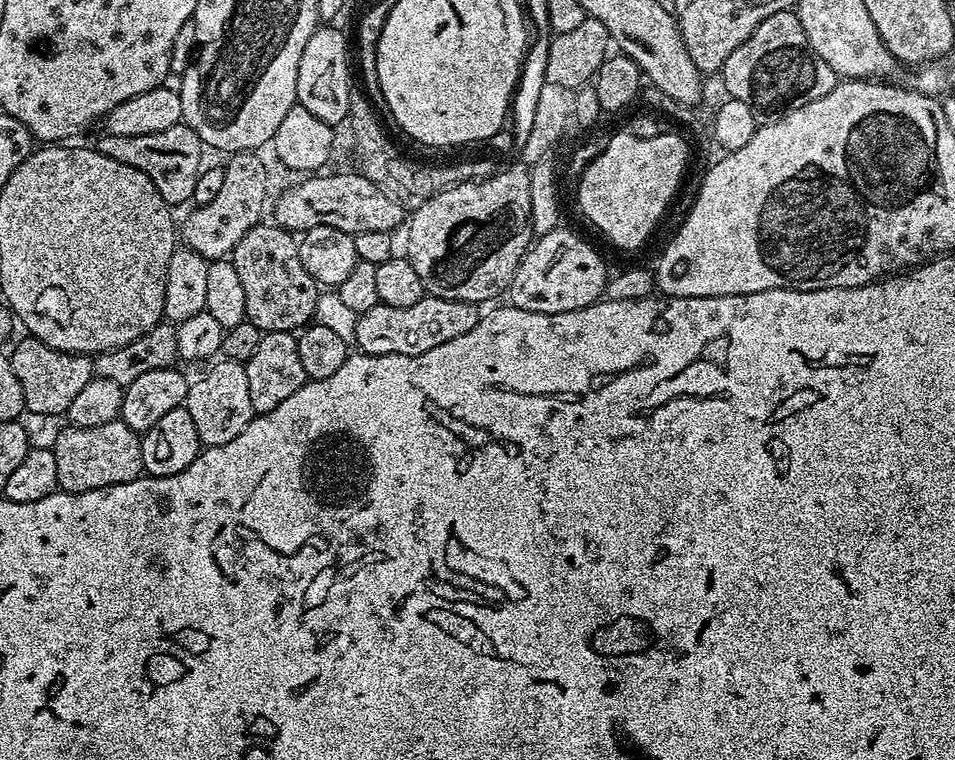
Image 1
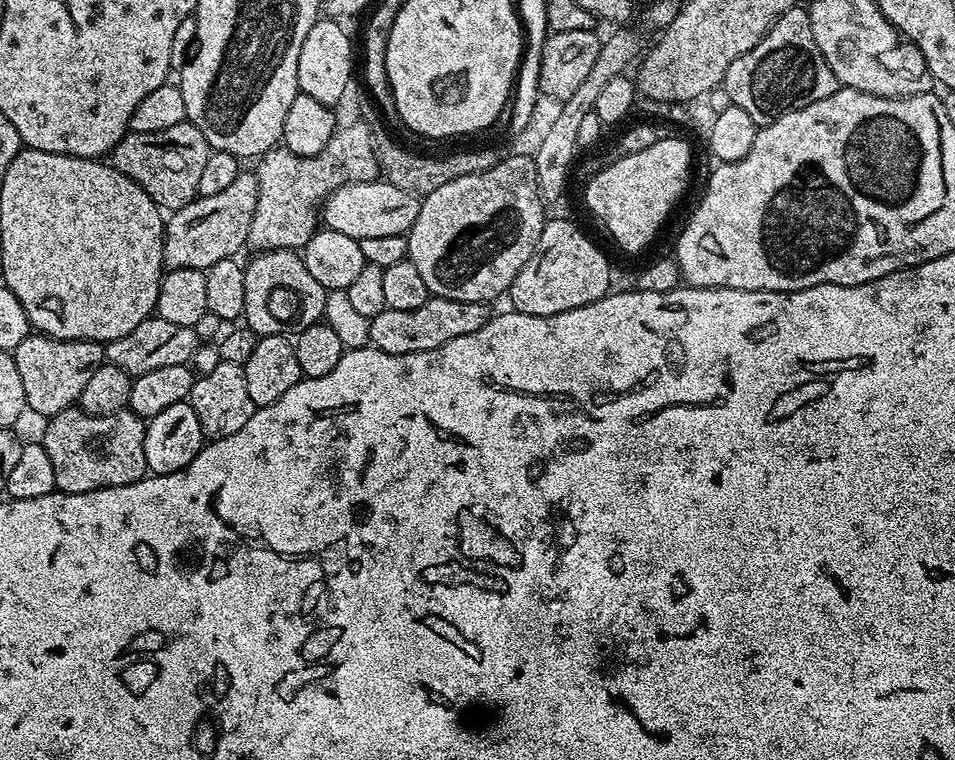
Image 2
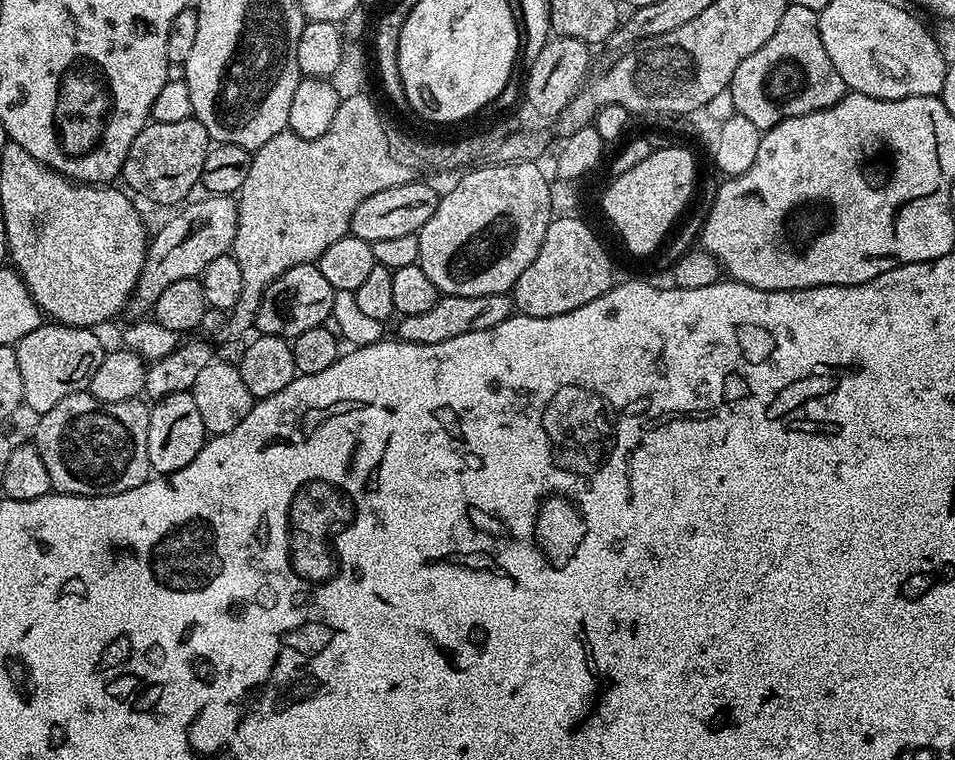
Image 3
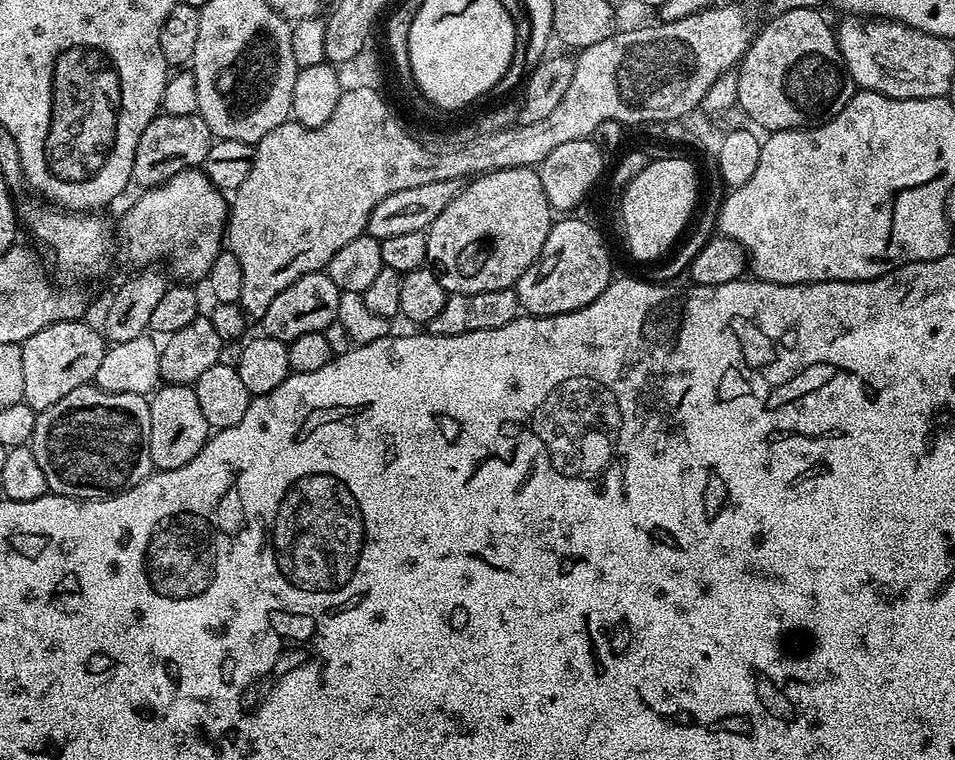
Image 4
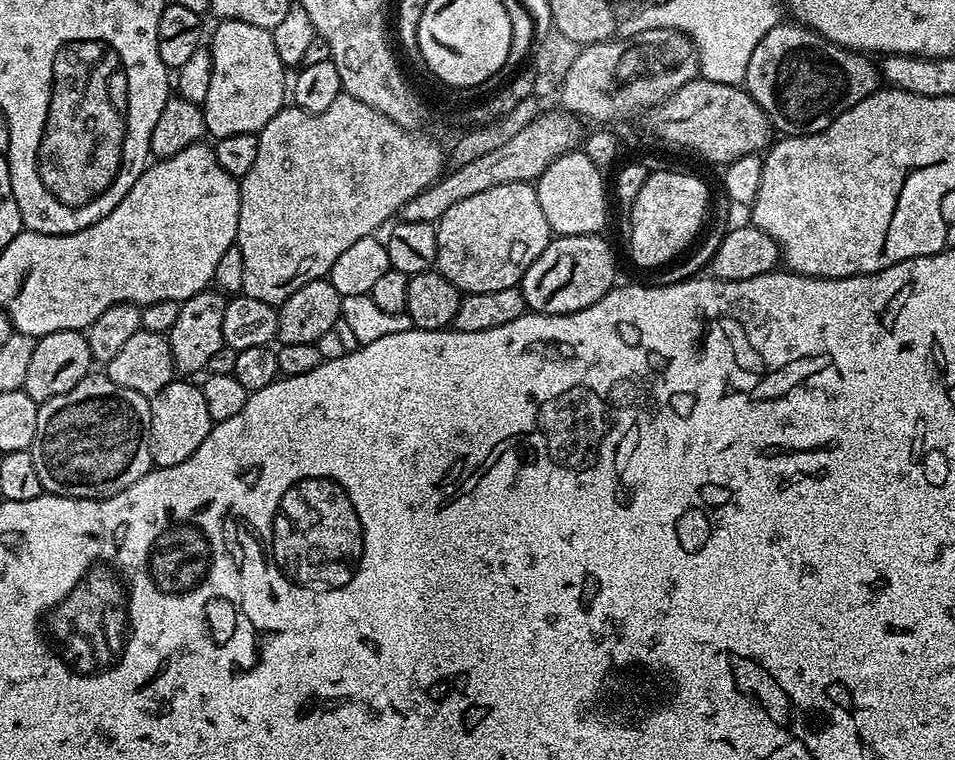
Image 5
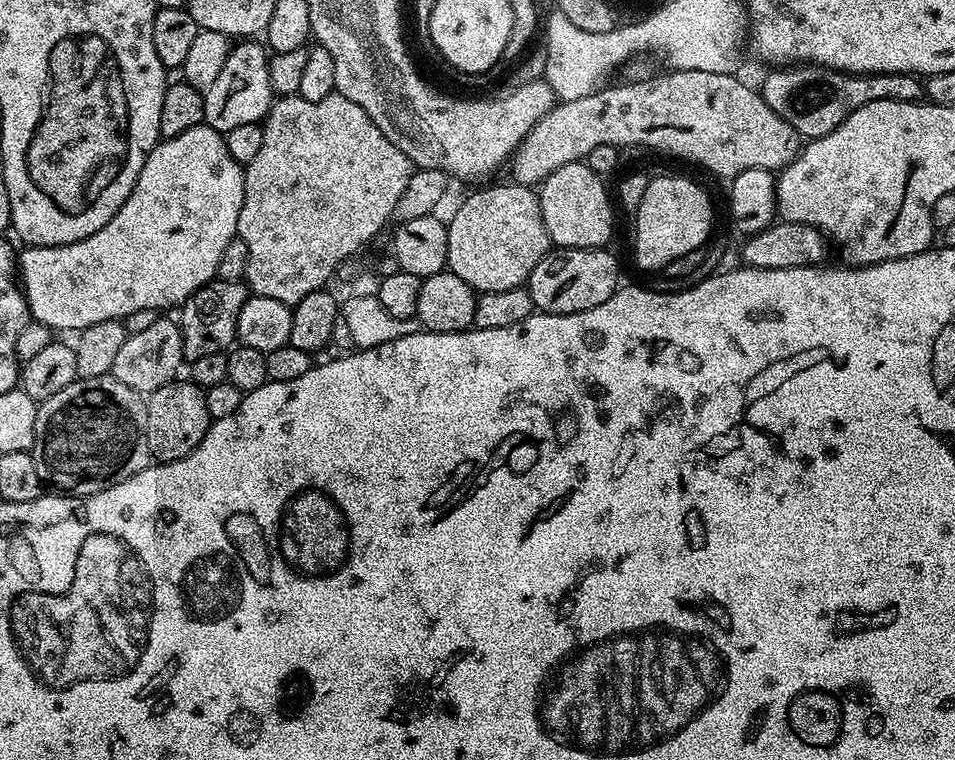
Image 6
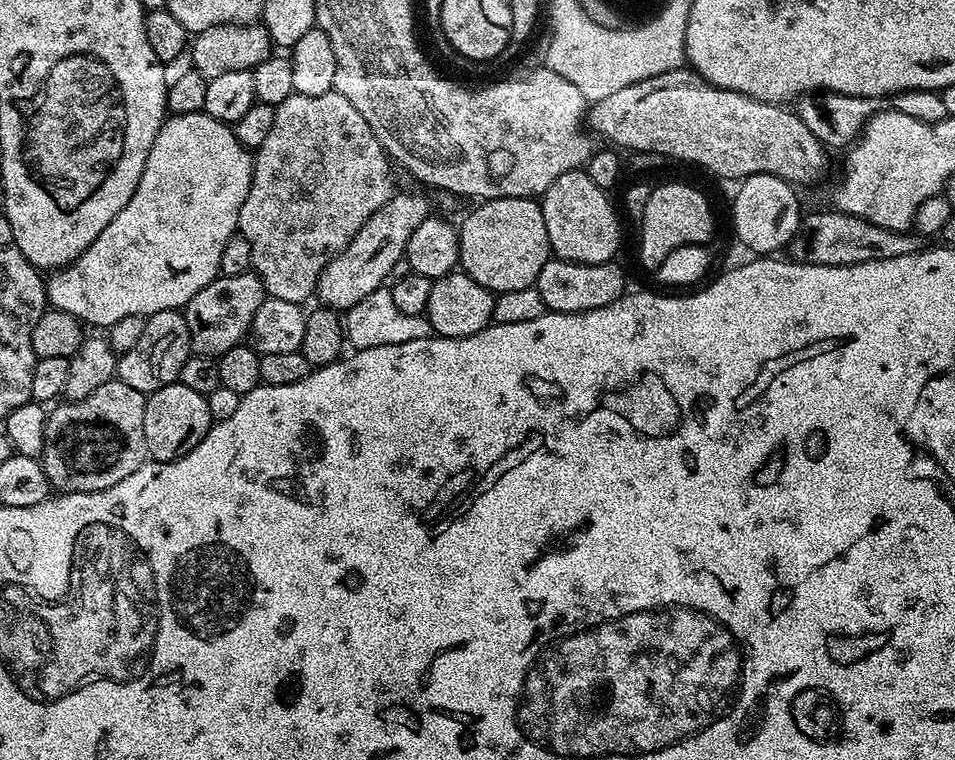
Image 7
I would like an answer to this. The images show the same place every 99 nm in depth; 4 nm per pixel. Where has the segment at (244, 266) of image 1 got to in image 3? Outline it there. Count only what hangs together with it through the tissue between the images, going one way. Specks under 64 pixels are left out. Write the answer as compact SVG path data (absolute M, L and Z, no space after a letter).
M315 263L296 265L265 290L257 308L255 331L266 336L282 336L290 342L298 334L306 334L306 330L314 330L331 321L336 294Z

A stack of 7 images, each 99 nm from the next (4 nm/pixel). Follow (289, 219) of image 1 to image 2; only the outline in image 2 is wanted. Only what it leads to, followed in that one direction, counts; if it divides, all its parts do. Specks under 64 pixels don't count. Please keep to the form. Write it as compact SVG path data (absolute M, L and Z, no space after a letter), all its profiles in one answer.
M387 179L360 180L357 184L345 182L332 192L322 205L322 222L327 229L338 231L339 234L346 234L347 237L358 241L366 238L382 238L389 234L403 236L414 226L414 222L420 213L421 197L415 192L407 192L398 186L388 183Z

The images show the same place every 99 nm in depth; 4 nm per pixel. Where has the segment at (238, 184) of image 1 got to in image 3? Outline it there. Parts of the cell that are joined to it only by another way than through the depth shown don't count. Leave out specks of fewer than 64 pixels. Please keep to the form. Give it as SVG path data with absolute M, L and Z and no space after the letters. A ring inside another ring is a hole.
M232 196L203 197L205 200L193 199L185 203L177 216L172 216L151 237L148 246L148 257L144 259L142 274L138 274L136 288L132 291L130 308L144 314L155 309L162 290L170 282L182 282L182 278L196 278L204 273L206 266L214 258L229 255L232 243L238 230L237 201ZM193 203L193 204L192 204ZM185 207L185 208L184 208ZM184 208L184 209L183 209Z

